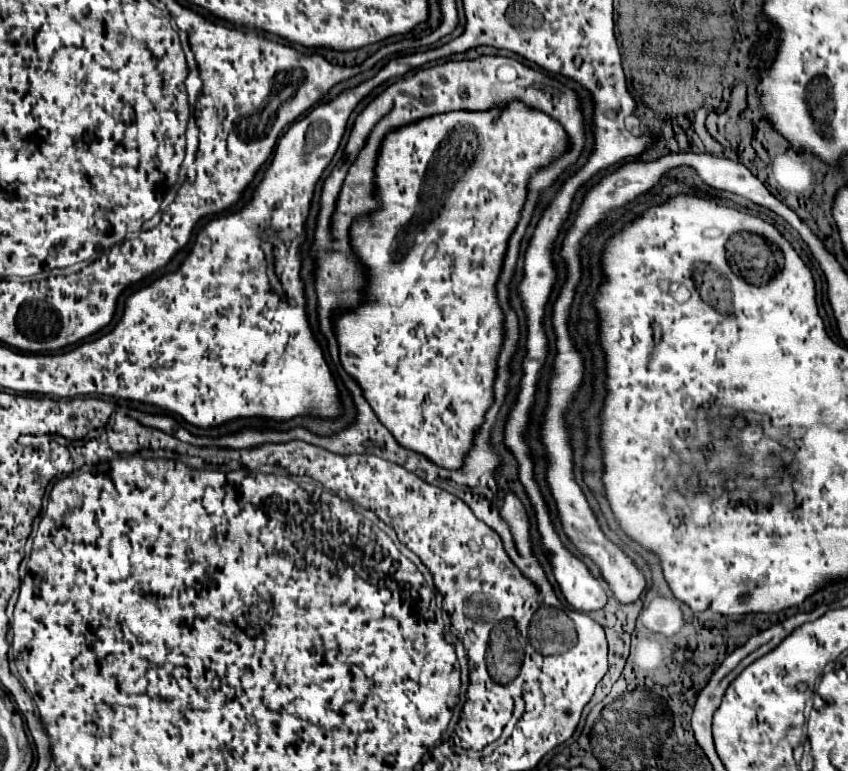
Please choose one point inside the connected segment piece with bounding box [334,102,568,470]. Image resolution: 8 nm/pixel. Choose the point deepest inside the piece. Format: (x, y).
(423, 347)

